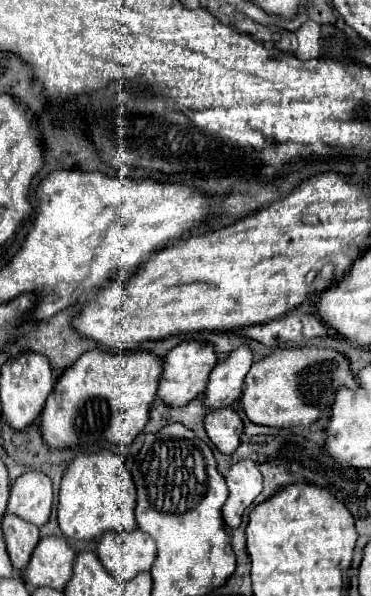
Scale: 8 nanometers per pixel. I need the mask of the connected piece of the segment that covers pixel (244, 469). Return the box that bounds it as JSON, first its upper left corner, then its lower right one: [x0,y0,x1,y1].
[223,459,263,529]

